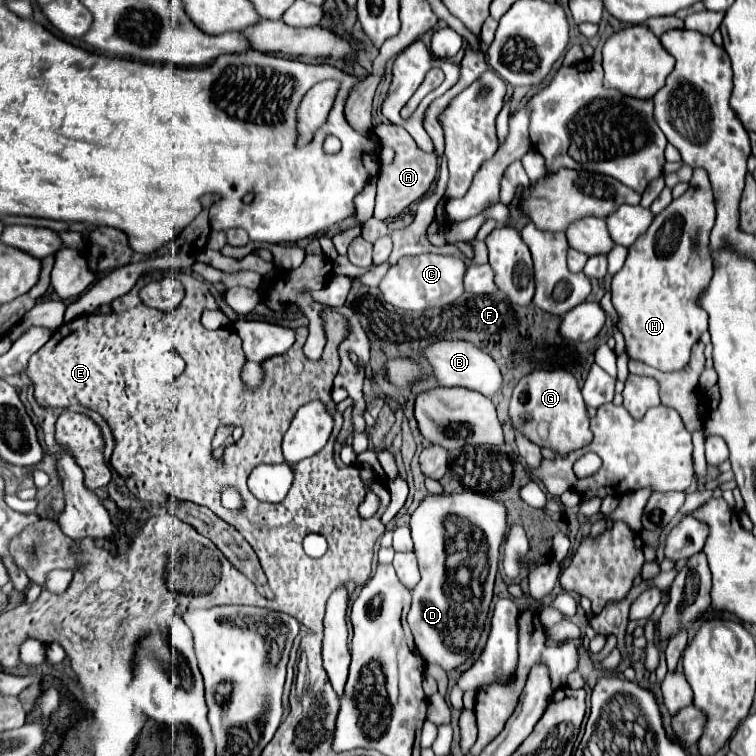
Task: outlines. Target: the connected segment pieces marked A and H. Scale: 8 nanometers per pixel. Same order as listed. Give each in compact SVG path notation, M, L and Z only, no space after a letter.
M378 124L374 128L376 136L380 138L382 144L394 148L396 158L390 166L382 166L380 170L380 178L378 178L378 194L376 194L376 208L374 208L374 218L378 220L388 220L388 218L396 218L402 210L406 210L412 202L420 200L428 188L432 186L432 182L436 180L436 156L428 154L424 150L420 150L414 142L414 138L396 124Z
M696 168L690 180L690 188L680 198L672 200L670 206L664 208L654 218L652 226L628 248L628 256L622 270L618 270L612 276L610 292L612 292L612 304L620 314L618 326L624 334L630 358L642 360L648 366L654 366L662 372L682 370L684 364L688 364L690 348L694 346L696 340L700 340L702 332L708 330L708 314L704 308L698 306L698 300L706 292L714 274L714 262L708 248L714 218L716 208L708 174Z

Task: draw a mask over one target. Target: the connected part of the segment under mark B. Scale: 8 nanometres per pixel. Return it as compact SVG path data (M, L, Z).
M440 340L440 342L426 346L422 350L422 354L428 360L428 364L432 368L432 376L436 378L436 382L440 386L462 386L462 388L476 390L484 396L492 396L502 384L502 374L500 374L498 364L488 354L478 350L472 342Z

